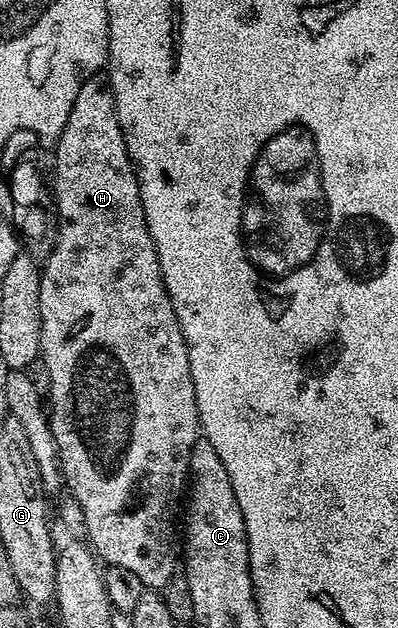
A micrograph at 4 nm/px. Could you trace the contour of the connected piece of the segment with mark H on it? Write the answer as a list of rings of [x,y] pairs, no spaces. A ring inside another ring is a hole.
[[[92,77],[84,81],[77,93],[77,101],[73,101],[73,109],[69,113],[69,121],[65,129],[58,132],[59,144],[53,150],[55,181],[55,199],[59,202],[59,236],[53,253],[42,264],[40,277],[41,307],[41,364],[51,378],[51,403],[49,399],[49,418],[53,437],[56,439],[58,464],[62,467],[62,476],[70,498],[81,505],[81,513],[85,513],[87,526],[86,538],[93,548],[94,554],[104,564],[121,569],[129,569],[137,577],[141,577],[144,588],[163,589],[163,586],[175,575],[175,566],[180,566],[181,551],[175,548],[175,518],[181,515],[181,500],[189,483],[191,470],[191,450],[201,437],[199,414],[197,413],[197,397],[193,389],[193,377],[189,369],[189,353],[187,342],[181,333],[181,325],[177,321],[177,313],[171,304],[169,293],[163,284],[161,265],[157,257],[157,249],[153,237],[147,228],[143,203],[139,199],[139,177],[132,164],[123,130],[115,112],[115,97],[111,94],[108,80],[103,77]]]

